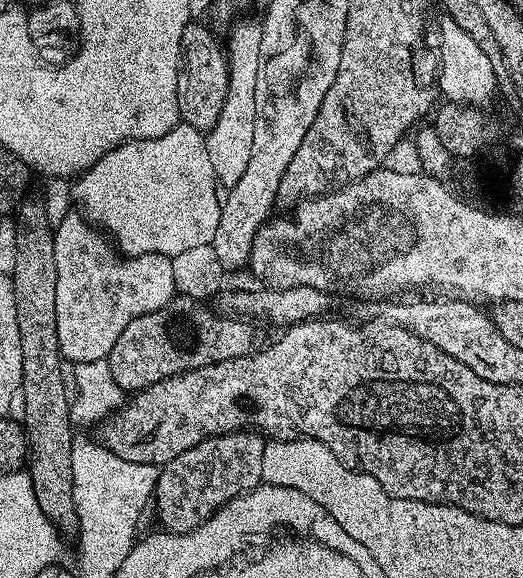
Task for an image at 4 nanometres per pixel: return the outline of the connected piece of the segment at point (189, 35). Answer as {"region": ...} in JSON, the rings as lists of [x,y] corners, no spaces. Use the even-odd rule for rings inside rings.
{"region":[[[189,23],[181,31],[179,78],[177,79],[177,107],[182,124],[192,125],[200,131],[209,131],[221,119],[229,91],[227,54],[218,41],[203,25]]]}

